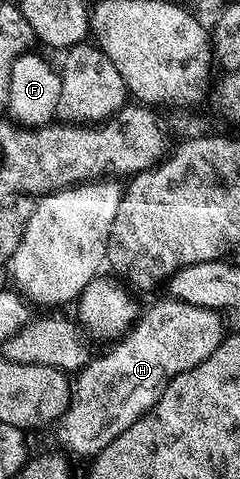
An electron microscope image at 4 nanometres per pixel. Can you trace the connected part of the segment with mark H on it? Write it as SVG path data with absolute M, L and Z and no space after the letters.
M162 299L159 305L154 305L150 310L143 312L139 316L136 324L121 338L122 341L115 349L110 350L104 354L103 357L95 356L91 360L89 365L84 366L77 374L76 380L72 385L72 396L70 398L70 408L67 409L61 419L56 422L56 430L58 429L58 441L67 449L70 453L79 453L82 457L87 459L93 459L98 456L99 453L104 451L104 447L108 447L114 440L119 437L124 431L128 431L128 427L132 427L132 423L139 421L145 413L150 412L154 405L160 399L160 395L168 387L168 383L176 375L180 375L184 371L196 368L200 363L204 363L210 355L222 346L224 340L224 332L222 333L222 321L217 312L213 309L201 309L195 305L189 305L188 303L180 303L179 301L171 301L169 299Z

